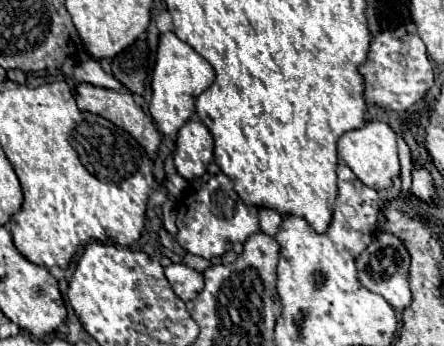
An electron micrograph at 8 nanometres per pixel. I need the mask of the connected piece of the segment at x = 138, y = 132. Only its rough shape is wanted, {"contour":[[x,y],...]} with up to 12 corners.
{"contour":[[77,85],[81,111],[125,129],[151,159],[161,135],[131,93]]}

